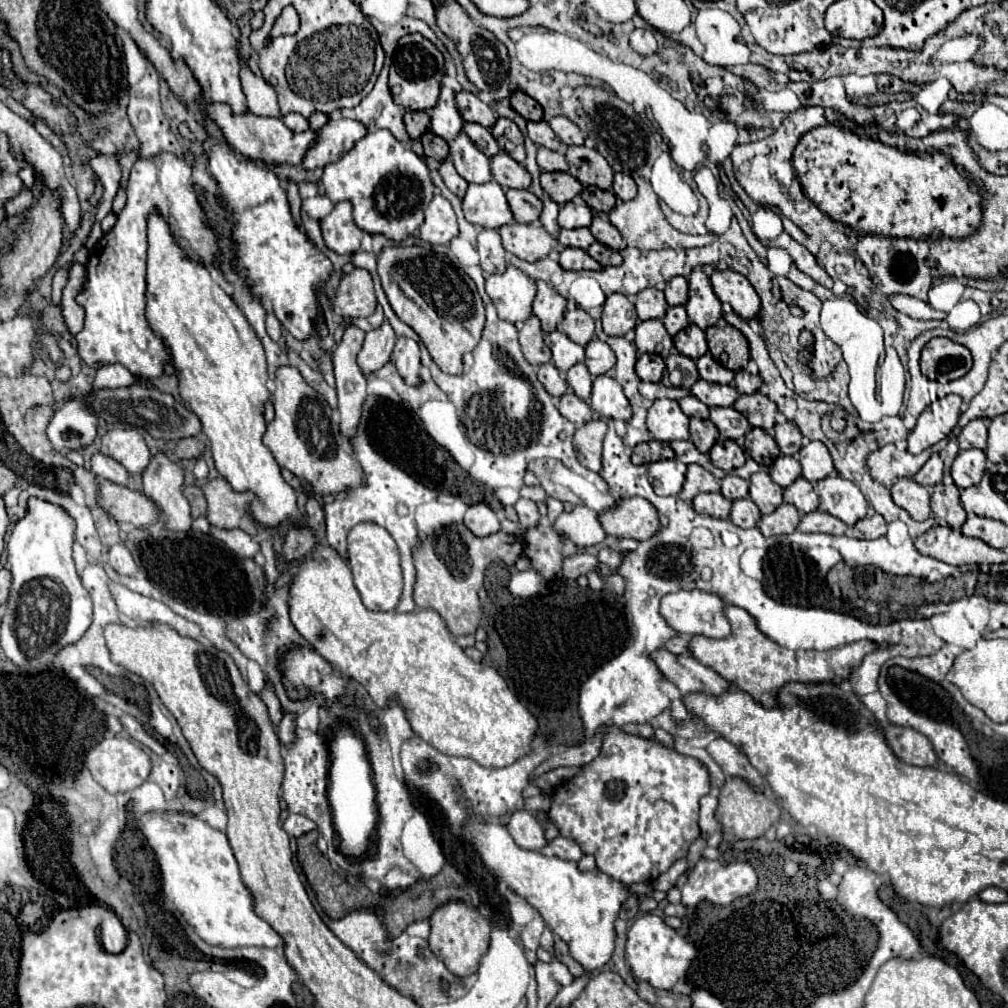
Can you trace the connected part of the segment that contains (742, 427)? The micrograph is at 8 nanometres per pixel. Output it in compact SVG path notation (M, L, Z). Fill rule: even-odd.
M712 407L710 421L718 427L722 441L738 439L752 429L748 419L742 413L738 413L734 407Z

